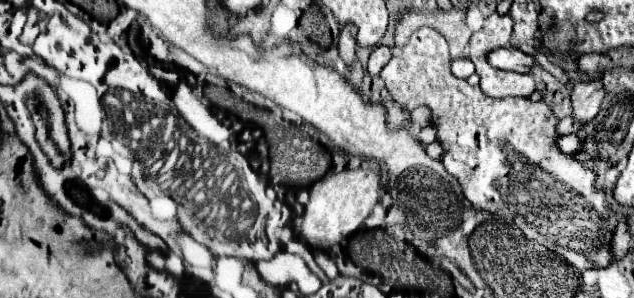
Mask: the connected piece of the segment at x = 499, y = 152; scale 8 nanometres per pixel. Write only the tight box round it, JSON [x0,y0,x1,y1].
[381,28,617,270]

